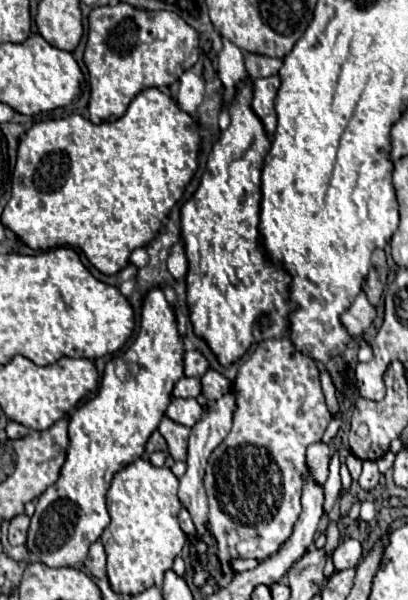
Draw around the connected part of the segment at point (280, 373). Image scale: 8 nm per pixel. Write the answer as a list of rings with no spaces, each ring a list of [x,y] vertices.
[[[288,336],[280,340],[262,340],[252,354],[238,368],[232,384],[236,398],[234,426],[224,442],[212,452],[206,466],[204,488],[208,494],[208,524],[218,540],[218,560],[222,576],[232,576],[232,560],[256,558],[266,560],[278,552],[300,516],[300,494],[302,494],[302,470],[306,468],[306,448],[318,442],[330,422],[330,412],[324,402],[324,394],[318,380],[316,362],[298,352]]]

